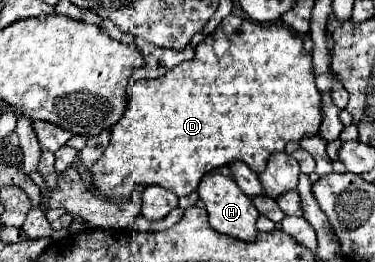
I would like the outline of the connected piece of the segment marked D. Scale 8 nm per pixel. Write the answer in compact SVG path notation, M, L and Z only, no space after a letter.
M226 17L214 29L214 33L206 35L204 41L198 43L198 47L194 49L194 57L190 61L184 61L178 67L166 71L164 77L142 79L142 81L134 83L134 93L132 93L132 97L130 97L130 101L126 105L126 111L124 111L122 119L112 127L110 145L104 149L102 157L94 163L94 167L90 171L92 171L92 177L94 177L96 189L102 195L106 195L106 197L128 199L132 195L134 185L138 185L138 183L142 183L142 185L160 185L160 187L176 193L178 197L182 197L182 195L188 195L188 193L196 191L196 187L198 187L200 179L204 177L204 173L208 173L214 167L228 165L234 159L244 161L254 173L262 173L264 167L266 167L266 163L268 163L268 157L272 153L284 151L284 147L286 147L288 141L298 141L302 137L316 135L318 129L320 129L320 123L322 123L322 93L316 87L316 73L314 73L314 65L312 65L312 53L304 53L304 49L302 49L302 37L296 35L286 25L276 25L276 23L272 23L272 25L260 25L260 23L254 23L254 21L248 21L248 19Z

